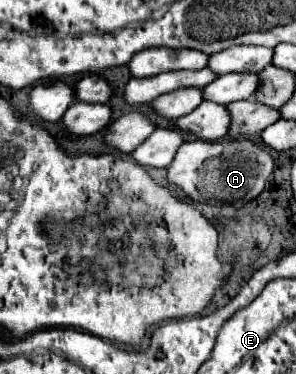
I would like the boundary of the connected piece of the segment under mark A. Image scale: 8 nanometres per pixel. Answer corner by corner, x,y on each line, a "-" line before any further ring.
222,138
214,142
188,140
180,146
176,158
168,166
168,182
180,186
196,202
240,208
264,190
272,170
272,156
246,138

